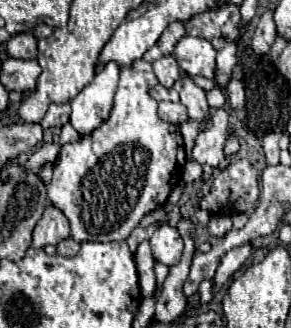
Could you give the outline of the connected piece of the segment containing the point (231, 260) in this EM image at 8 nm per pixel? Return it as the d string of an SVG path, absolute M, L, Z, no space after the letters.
M246 243L246 245L242 245L242 247L236 247L236 249L228 251L228 253L222 257L222 261L220 261L218 269L216 269L216 277L212 279L212 285L214 285L212 289L214 289L214 291L218 291L218 289L232 277L232 273L236 273L236 271L242 267L242 263L248 259L250 251L252 251L252 247L250 247L250 243Z

